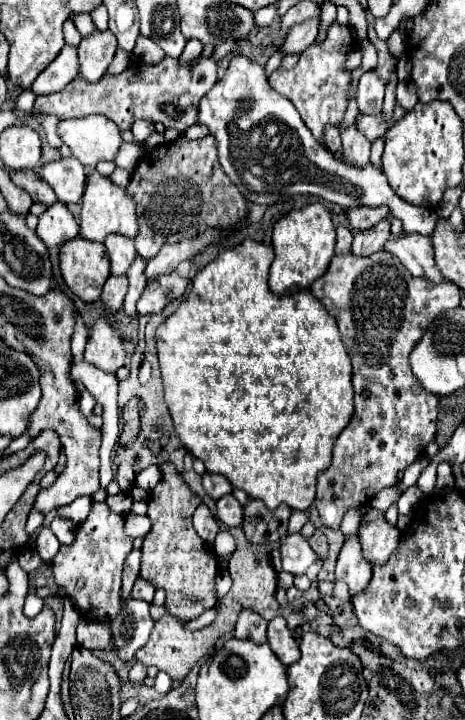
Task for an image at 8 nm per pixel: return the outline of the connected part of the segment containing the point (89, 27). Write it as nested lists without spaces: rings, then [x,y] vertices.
[[[76,15],[74,17],[74,25],[76,25],[76,29],[80,31],[82,37],[90,37],[90,33],[96,31],[96,27],[92,25],[92,21],[90,21],[88,15]]]

